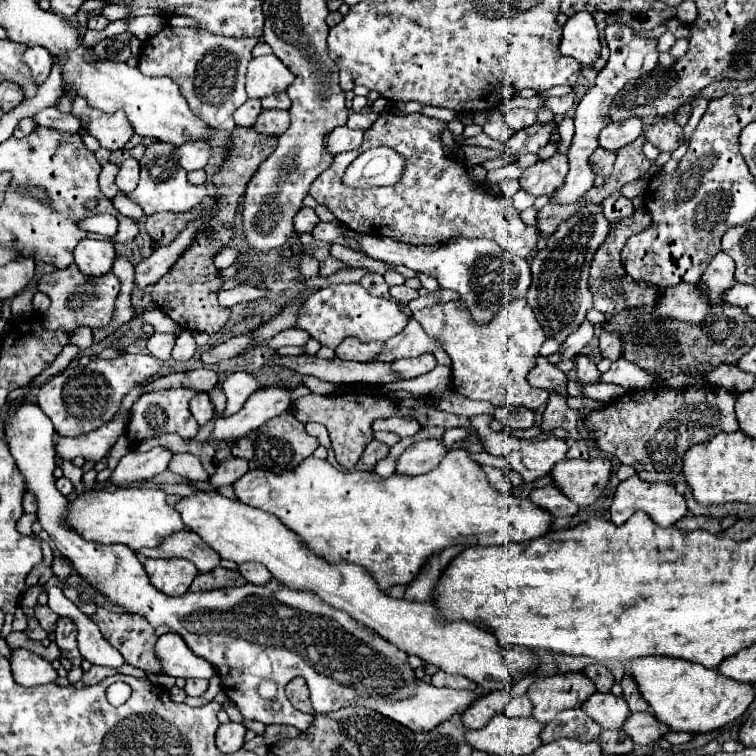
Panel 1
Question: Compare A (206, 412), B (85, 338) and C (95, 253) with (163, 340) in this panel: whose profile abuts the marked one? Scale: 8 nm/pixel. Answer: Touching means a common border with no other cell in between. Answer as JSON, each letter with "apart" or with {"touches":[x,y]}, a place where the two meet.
{"A":"apart","B":"apart","C":"apart"}

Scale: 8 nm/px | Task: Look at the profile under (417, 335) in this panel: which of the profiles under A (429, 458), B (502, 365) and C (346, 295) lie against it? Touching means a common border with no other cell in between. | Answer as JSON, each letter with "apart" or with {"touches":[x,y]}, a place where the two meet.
{"A":"apart","B":{"touches":[434,337]},"C":{"touches":[400,332]}}

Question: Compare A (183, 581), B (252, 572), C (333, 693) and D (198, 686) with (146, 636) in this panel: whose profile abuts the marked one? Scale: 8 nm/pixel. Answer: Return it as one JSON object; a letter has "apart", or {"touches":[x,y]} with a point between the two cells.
{"A":"apart","B":"apart","C":{"touches":[141,616]},"D":"apart"}

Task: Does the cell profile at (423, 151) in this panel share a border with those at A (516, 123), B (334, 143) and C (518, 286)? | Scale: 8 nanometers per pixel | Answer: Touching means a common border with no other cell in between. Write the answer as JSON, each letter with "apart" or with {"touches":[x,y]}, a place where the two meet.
{"A":"apart","B":{"touches":[352,149]},"C":{"touches":[444,242]}}

